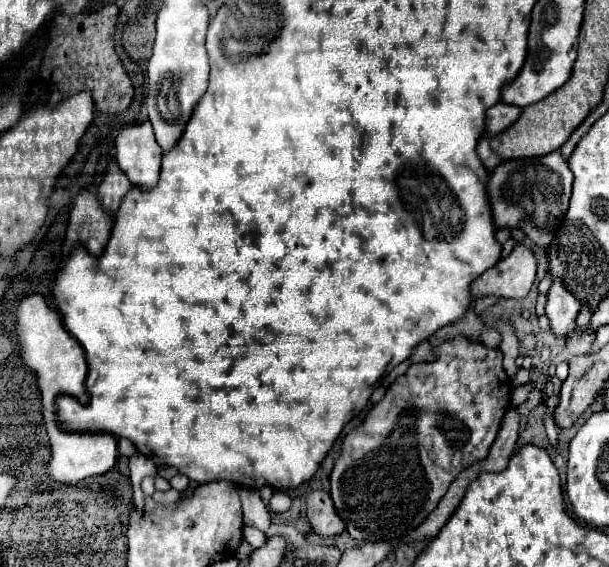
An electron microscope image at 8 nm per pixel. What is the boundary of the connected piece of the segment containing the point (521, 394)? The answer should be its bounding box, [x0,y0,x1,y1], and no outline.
[511,383,532,407]

